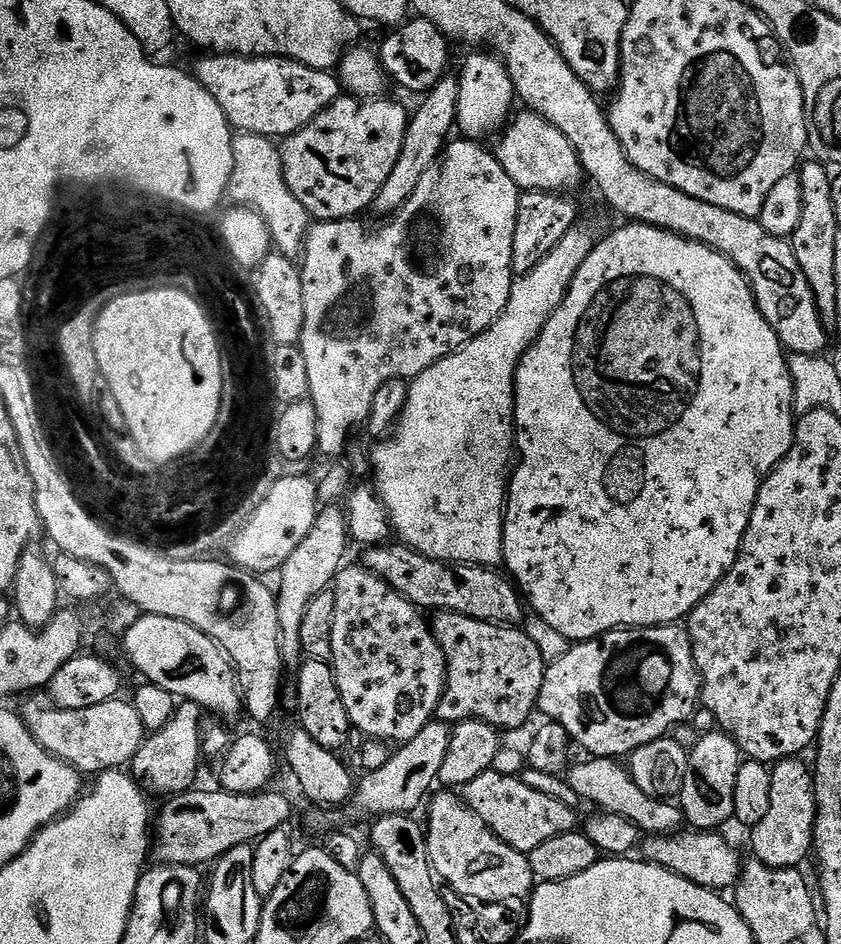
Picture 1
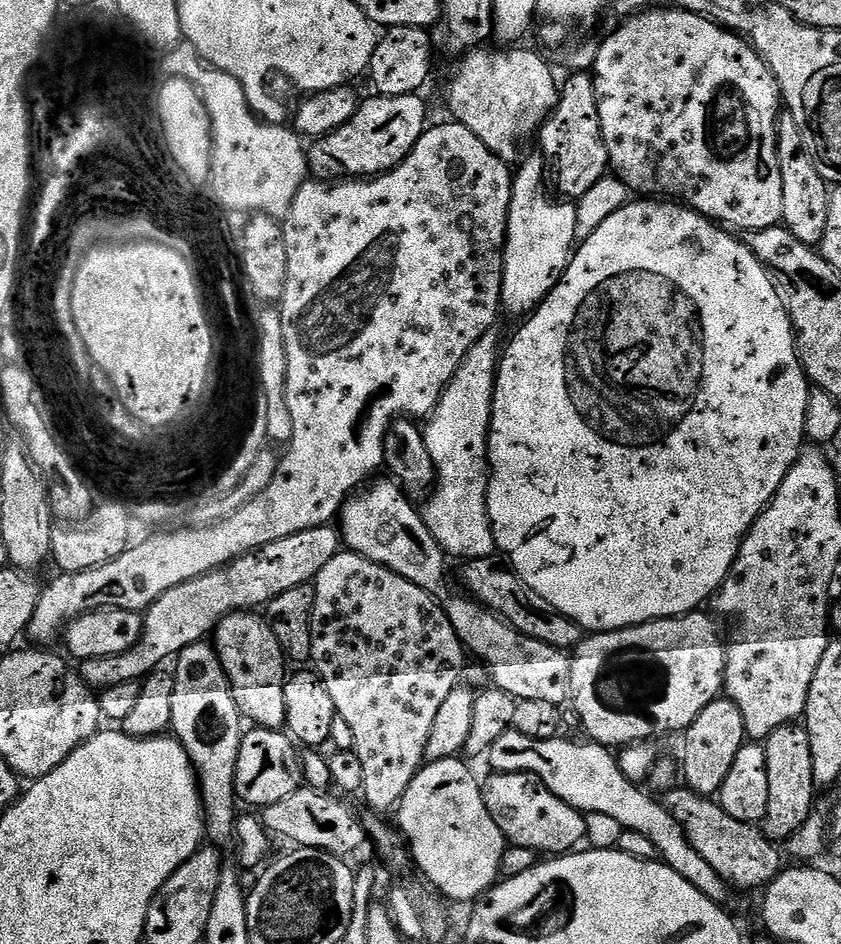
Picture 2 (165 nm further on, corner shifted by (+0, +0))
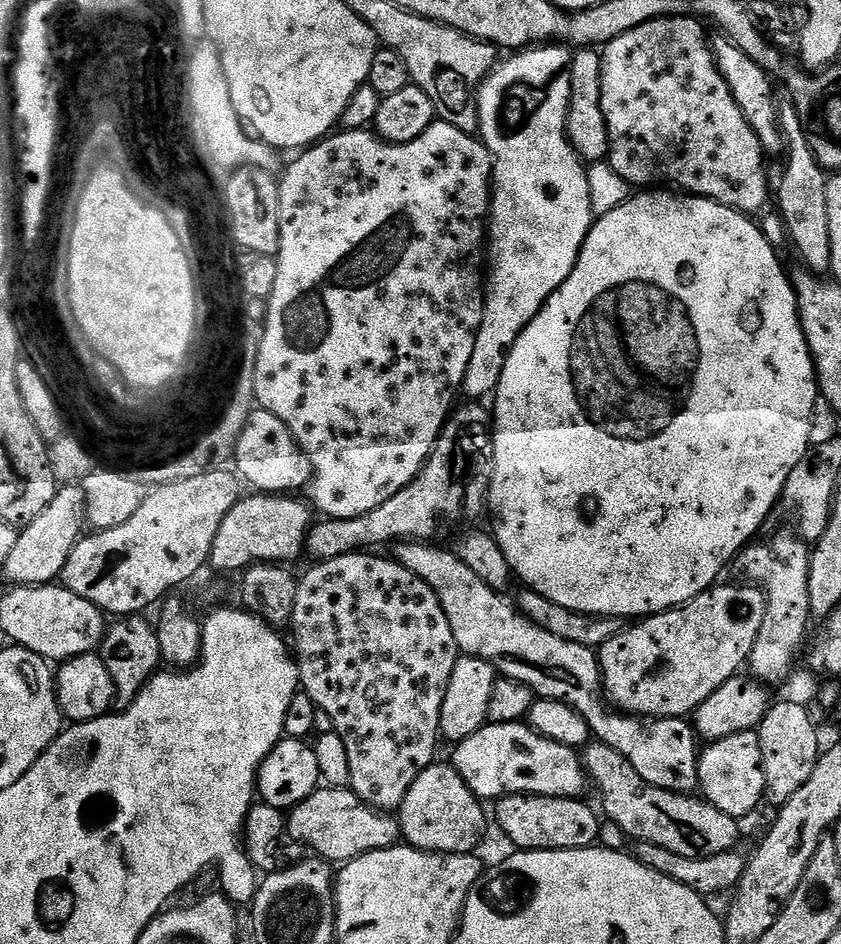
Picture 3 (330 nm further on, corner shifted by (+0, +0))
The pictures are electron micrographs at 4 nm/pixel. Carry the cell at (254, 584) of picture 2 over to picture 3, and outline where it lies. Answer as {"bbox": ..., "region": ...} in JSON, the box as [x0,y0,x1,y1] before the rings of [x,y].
{"bbox":[306,403,492,561],"region":[[[461,403],[445,420],[424,469],[416,475],[414,482],[410,482],[410,486],[398,490],[390,502],[382,502],[382,506],[358,518],[320,518],[313,523],[306,545],[307,555],[312,555],[313,561],[338,558],[361,550],[376,550],[379,544],[428,542],[439,530],[440,520],[448,524],[468,524],[485,515],[488,488],[492,484],[492,457],[487,451],[476,452],[476,448],[489,443],[490,412],[479,408],[476,405],[479,403],[464,403],[468,404]]]}

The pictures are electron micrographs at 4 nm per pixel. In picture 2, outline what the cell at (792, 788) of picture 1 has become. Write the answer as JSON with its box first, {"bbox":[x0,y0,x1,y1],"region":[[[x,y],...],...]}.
{"bbox":[762,722,818,842],"region":[[[793,722],[771,732],[763,745],[766,774],[770,778],[770,803],[766,806],[762,831],[773,842],[787,842],[814,811],[815,804],[812,803],[818,795],[814,782],[814,762],[810,759],[810,738],[803,726]]]}

